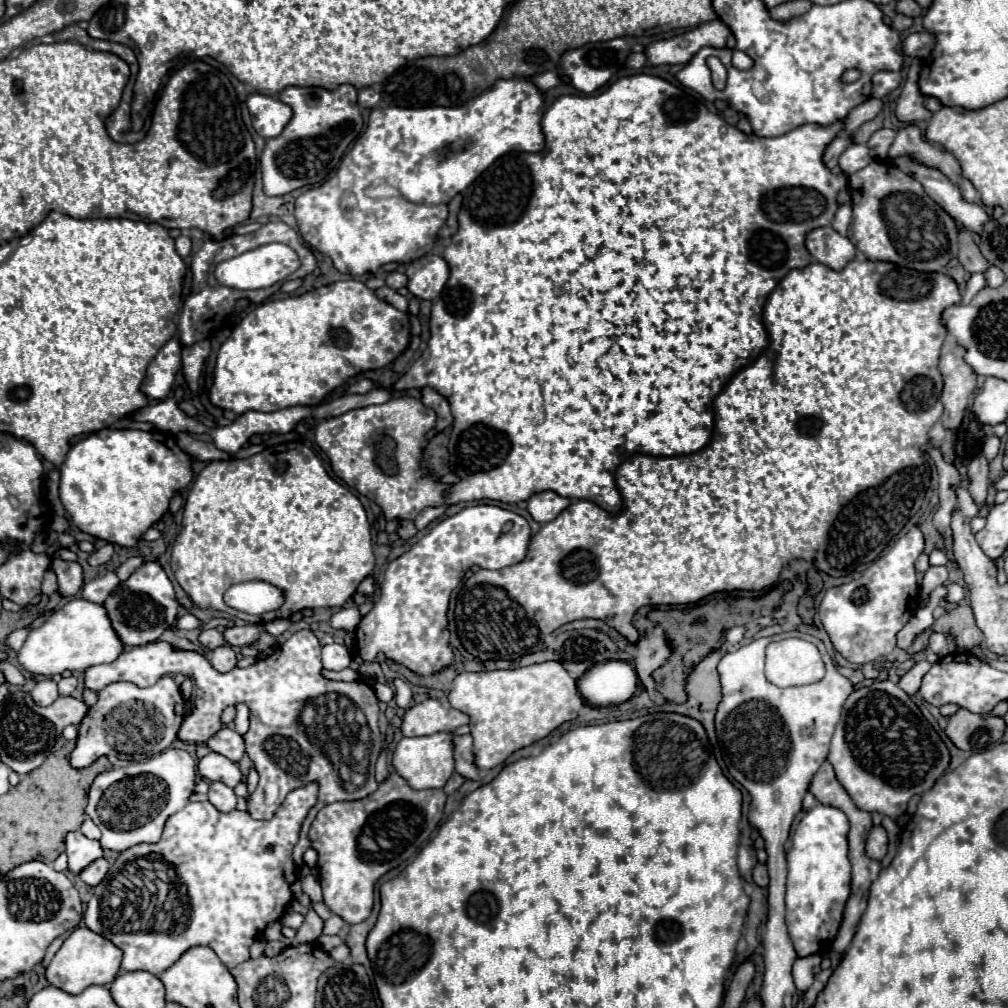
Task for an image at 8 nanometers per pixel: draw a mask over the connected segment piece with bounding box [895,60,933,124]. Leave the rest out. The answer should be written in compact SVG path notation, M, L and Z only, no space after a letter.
M913 60L911 68L909 68L909 76L905 80L905 86L901 90L901 96L897 100L897 108L895 114L901 122L905 124L913 124L917 120L931 120L931 112L923 106L923 94L919 92L917 86L917 76L919 76L919 60Z

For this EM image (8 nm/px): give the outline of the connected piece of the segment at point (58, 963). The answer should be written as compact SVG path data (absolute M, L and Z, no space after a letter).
M79 926L69 934L69 938L53 956L51 964L45 970L45 978L51 986L57 986L67 994L75 996L81 994L91 984L99 984L99 986L111 984L119 974L119 968L121 968L121 950L117 950L117 946L101 938L99 934L93 934L89 928Z

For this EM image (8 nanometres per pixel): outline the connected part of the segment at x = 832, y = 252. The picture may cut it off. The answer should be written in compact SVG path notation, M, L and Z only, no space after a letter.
M831 226L811 230L805 238L805 246L817 262L833 270L843 270L857 256L857 248L849 238L837 234Z

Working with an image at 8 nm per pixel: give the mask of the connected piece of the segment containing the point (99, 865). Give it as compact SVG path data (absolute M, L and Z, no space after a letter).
M99 858L97 862L89 864L89 866L79 874L79 878L81 878L87 886L97 886L97 884L105 878L109 866L111 866L111 864L109 864L105 858Z

